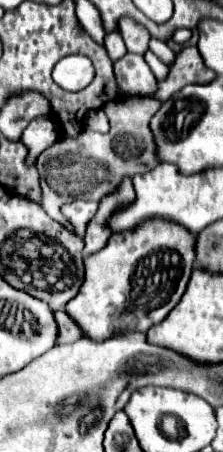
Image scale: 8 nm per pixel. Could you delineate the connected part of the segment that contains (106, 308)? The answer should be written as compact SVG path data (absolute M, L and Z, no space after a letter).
M144 221L134 231L116 233L108 239L108 245L100 249L100 253L92 253L92 257L84 257L84 283L80 293L64 307L64 311L84 329L84 337L90 341L106 341L110 335L124 331L142 331L146 333L152 325L164 321L164 317L176 307L180 301L186 283L192 273L194 263L194 235L180 225L170 221Z

